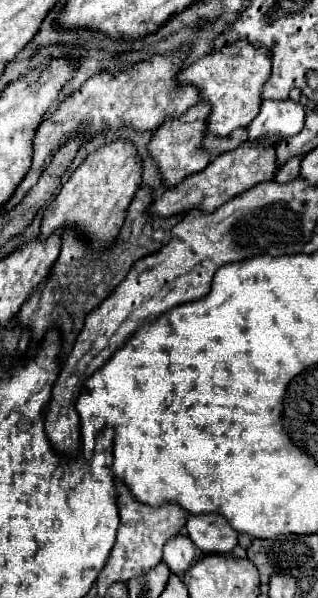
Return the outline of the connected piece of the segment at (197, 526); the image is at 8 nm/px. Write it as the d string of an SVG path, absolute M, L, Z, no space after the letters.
M199 514L187 522L187 534L205 554L229 554L237 546L239 534L221 514Z

